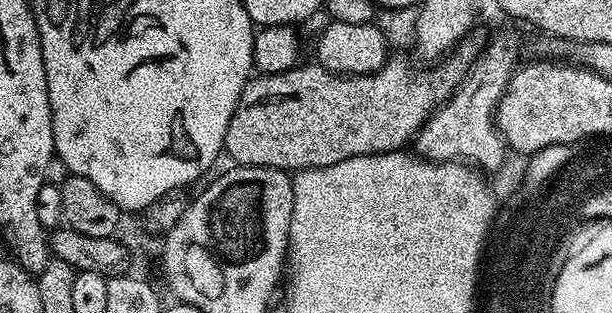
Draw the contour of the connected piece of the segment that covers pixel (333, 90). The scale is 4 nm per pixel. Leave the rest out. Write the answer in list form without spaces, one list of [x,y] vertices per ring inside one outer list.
[[[465,39],[456,46],[455,50],[448,54],[447,57],[435,62],[431,67],[420,67],[424,69],[415,69],[410,62],[404,57],[389,56],[384,62],[383,67],[373,73],[366,75],[354,75],[349,77],[346,73],[332,73],[329,69],[323,69],[318,63],[312,65],[297,64],[296,68],[281,73],[260,73],[253,76],[246,83],[242,95],[238,99],[238,107],[234,107],[234,115],[230,119],[230,127],[226,127],[226,139],[224,140],[224,153],[229,158],[233,157],[236,165],[253,165],[254,167],[270,167],[271,169],[283,169],[285,171],[299,171],[302,169],[317,169],[318,167],[330,167],[334,163],[342,163],[342,159],[351,157],[361,157],[362,155],[374,155],[375,153],[395,153],[403,150],[404,145],[413,140],[416,134],[420,132],[425,121],[436,112],[440,106],[454,95],[456,88],[464,81],[473,61],[478,56],[478,45],[472,42],[472,39]]]

